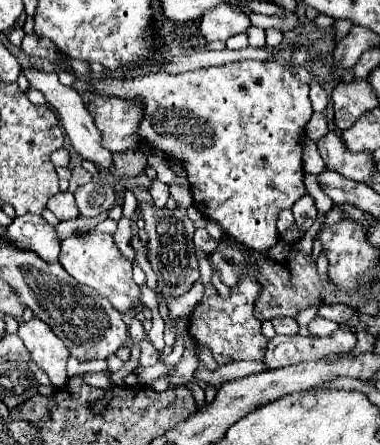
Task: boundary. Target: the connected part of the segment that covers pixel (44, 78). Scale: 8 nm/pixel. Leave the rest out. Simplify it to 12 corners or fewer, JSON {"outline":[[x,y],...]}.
{"outline":[[29,69],[61,117],[75,151],[111,171],[111,151],[101,143],[81,95],[55,73]]}

